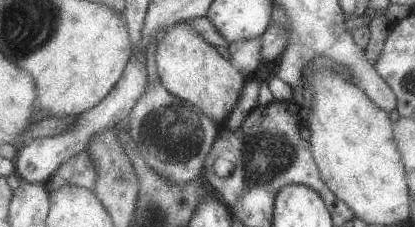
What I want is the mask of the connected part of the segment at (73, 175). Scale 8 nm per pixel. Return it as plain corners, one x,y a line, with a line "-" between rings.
85,148
85,151
67,160
56,171
48,187
50,190
58,190
63,186
73,185
94,190
97,178
98,171
89,155
88,149

